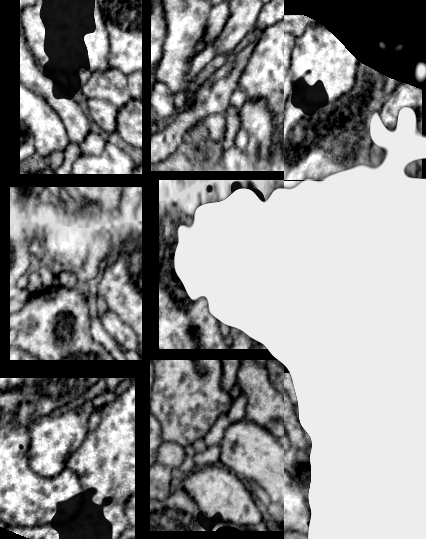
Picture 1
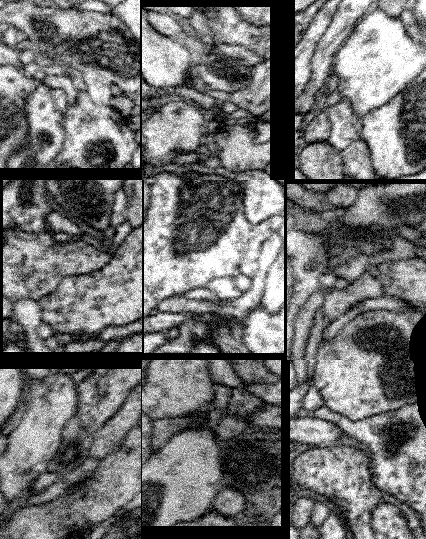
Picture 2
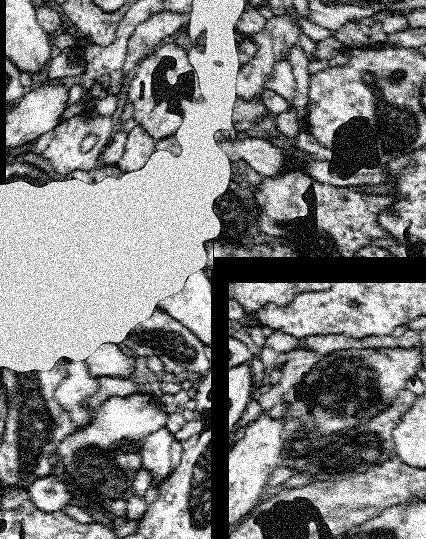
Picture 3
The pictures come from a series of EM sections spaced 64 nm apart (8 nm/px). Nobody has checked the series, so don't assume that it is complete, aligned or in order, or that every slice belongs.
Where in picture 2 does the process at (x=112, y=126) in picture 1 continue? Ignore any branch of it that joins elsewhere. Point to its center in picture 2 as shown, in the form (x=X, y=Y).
(x=319, y=129)

